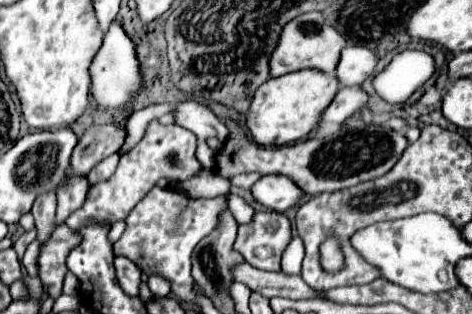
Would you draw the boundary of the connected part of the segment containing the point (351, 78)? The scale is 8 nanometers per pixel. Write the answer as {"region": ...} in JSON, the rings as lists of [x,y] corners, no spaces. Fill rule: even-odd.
{"region":[[[360,44],[346,46],[340,56],[340,64],[336,68],[338,82],[342,86],[360,86],[366,78],[374,74],[376,64],[378,64],[378,56],[374,56],[370,48]]]}

